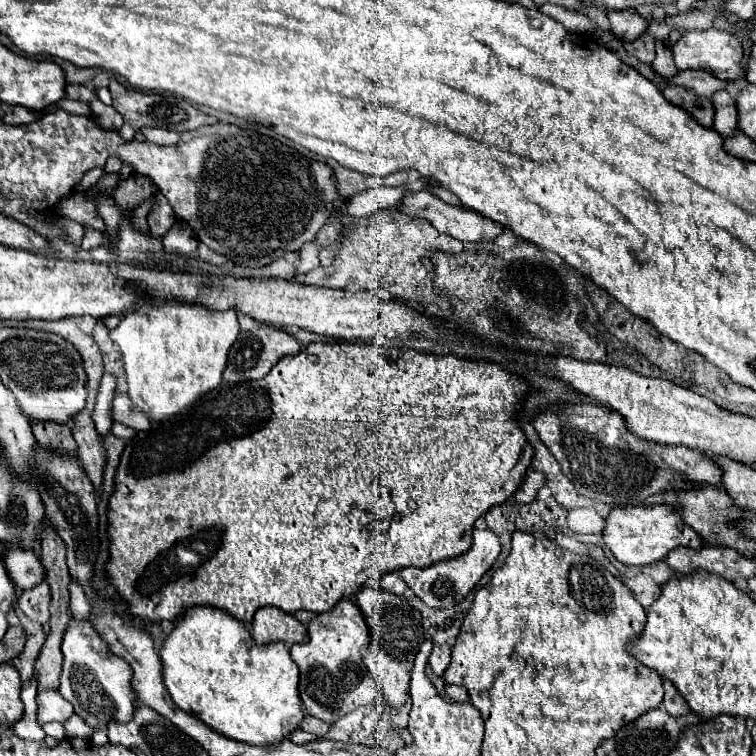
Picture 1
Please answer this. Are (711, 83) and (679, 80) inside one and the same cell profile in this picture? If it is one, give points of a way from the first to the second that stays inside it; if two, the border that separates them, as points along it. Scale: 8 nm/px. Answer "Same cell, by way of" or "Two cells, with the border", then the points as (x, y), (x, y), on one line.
Same cell, by way of (695, 81)

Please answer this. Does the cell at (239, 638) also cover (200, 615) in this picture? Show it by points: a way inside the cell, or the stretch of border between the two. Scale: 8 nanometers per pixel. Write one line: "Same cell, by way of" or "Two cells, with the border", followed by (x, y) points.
Same cell, by way of (220, 624)

